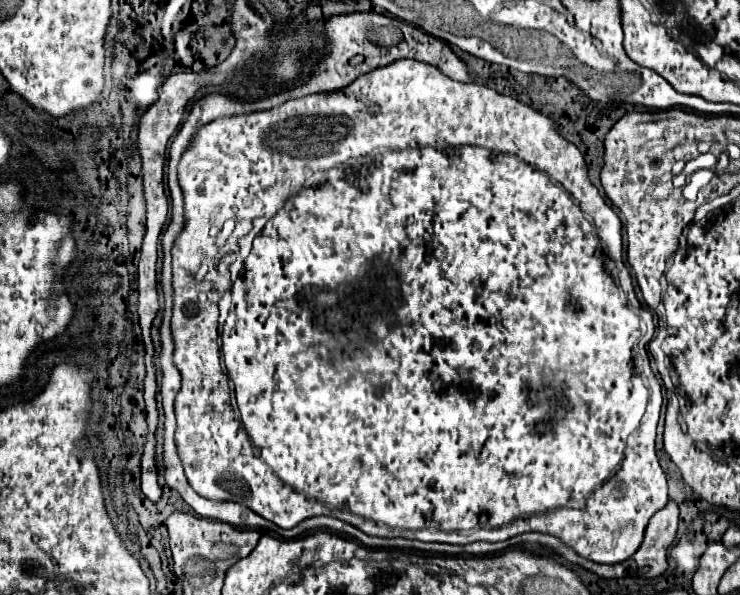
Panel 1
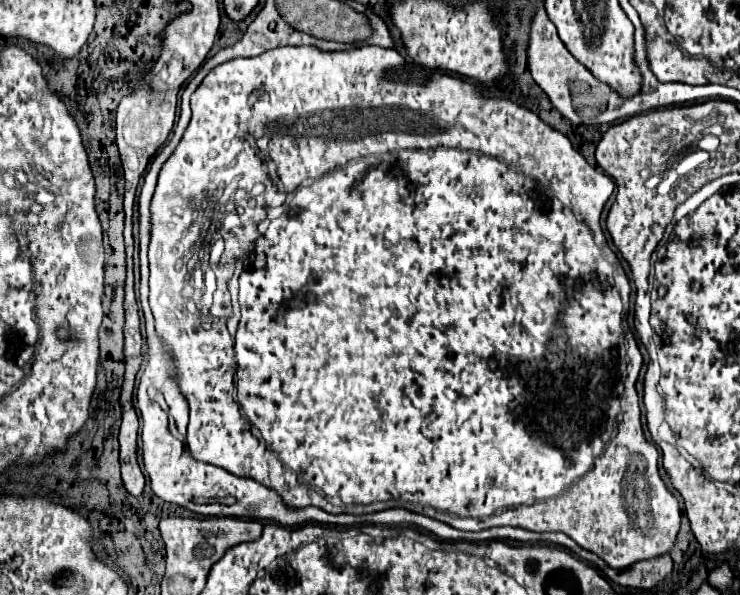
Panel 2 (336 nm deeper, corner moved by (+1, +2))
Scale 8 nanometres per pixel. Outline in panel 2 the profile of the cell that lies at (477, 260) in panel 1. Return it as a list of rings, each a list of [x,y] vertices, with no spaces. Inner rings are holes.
[[[286,46],[268,50],[256,58],[236,58],[216,66],[192,94],[192,120],[180,144],[162,166],[150,202],[148,248],[150,308],[156,318],[156,330],[172,354],[180,390],[190,404],[188,446],[192,456],[200,462],[220,466],[236,476],[254,478],[264,486],[274,488],[284,502],[294,508],[318,506],[326,512],[368,514],[400,506],[446,522],[452,528],[470,532],[492,526],[518,526],[532,532],[564,532],[584,550],[596,552],[596,556],[616,570],[668,554],[674,548],[680,530],[680,508],[660,478],[656,446],[640,432],[642,422],[635,384],[643,356],[634,334],[628,324],[624,324],[625,313],[630,308],[630,296],[626,308],[614,282],[614,274],[620,274],[620,282],[624,282],[624,270],[616,253],[608,248],[600,225],[604,204],[614,192],[612,178],[592,168],[562,132],[550,128],[528,108],[506,98],[484,96],[478,86],[454,76],[436,74],[436,78],[428,82],[416,80],[416,76],[400,80],[400,74],[396,76],[400,68],[410,72],[406,60],[396,50],[380,46],[354,46],[342,52],[326,52],[316,46]],[[432,146],[460,146],[460,150],[432,150]],[[264,158],[276,162],[278,176],[285,188],[283,193],[277,190],[268,176]],[[344,162],[348,164],[344,166]],[[508,166],[516,166],[520,174]],[[522,174],[528,174],[528,178]],[[244,192],[247,198],[242,199]],[[556,198],[560,198],[560,202],[556,202]],[[234,204],[235,209],[228,212],[227,209]],[[276,209],[279,211],[274,211]],[[205,247],[208,254],[200,253]],[[246,259],[248,264],[244,266]],[[193,306],[198,306],[202,315],[208,312],[208,316],[202,317],[202,328],[193,314]],[[524,368],[526,384],[522,384]],[[250,424],[260,432],[264,442],[250,432]],[[600,454],[602,460],[596,460]],[[576,464],[578,468],[574,468]],[[440,510],[450,514],[440,514]]]

